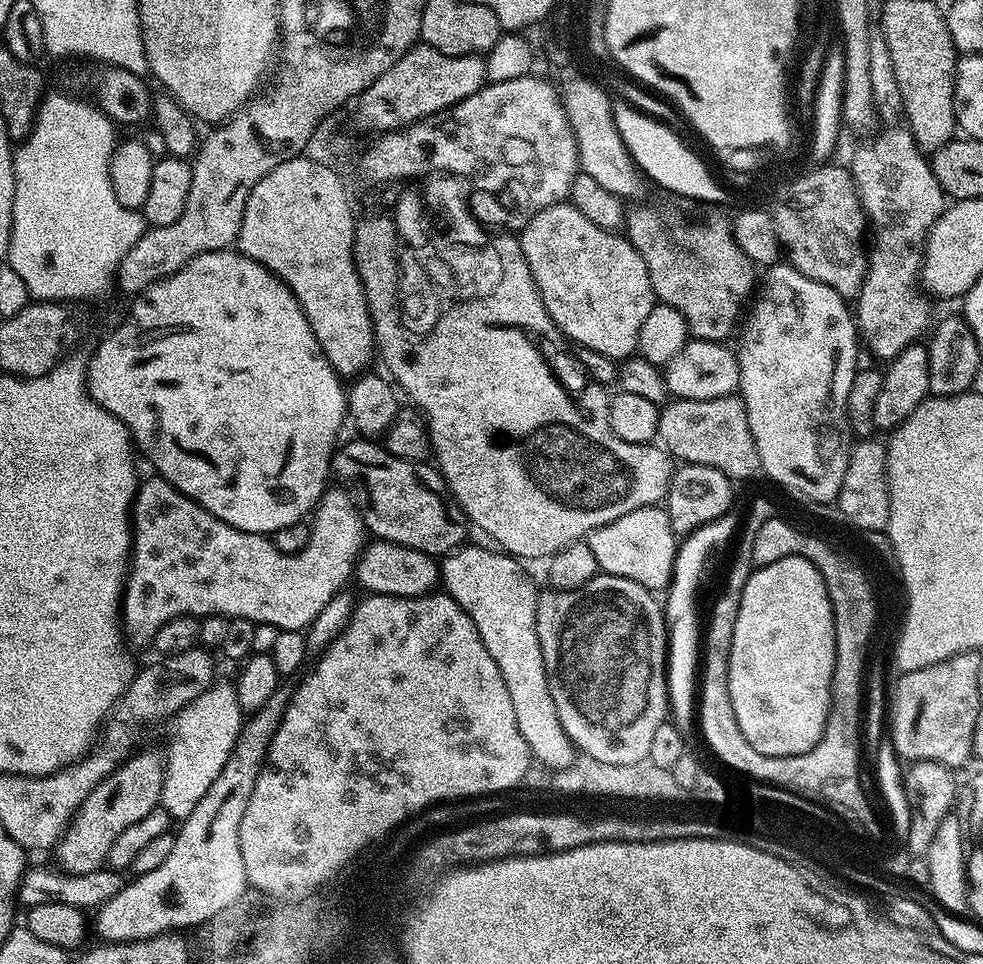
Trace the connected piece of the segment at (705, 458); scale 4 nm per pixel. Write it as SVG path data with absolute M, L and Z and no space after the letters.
M739 395L709 400L673 399L660 408L656 435L664 451L677 461L714 466L714 470L722 470L722 474L736 482L757 475L758 450L754 446L754 434L750 434L746 406Z

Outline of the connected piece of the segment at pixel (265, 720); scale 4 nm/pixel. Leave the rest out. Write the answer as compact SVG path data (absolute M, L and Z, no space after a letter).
M291 687L276 688L270 702L266 702L262 710L251 713L243 721L238 738L232 741L234 750L226 766L222 766L222 770L216 772L213 784L206 790L206 794L200 796L198 806L194 806L194 810L190 810L188 817L179 825L180 832L175 833L176 841L174 850L170 850L170 858L166 858L166 862L162 862L158 870L150 870L150 874L129 879L124 888L118 890L118 894L114 894L114 898L110 898L108 902L95 909L94 932L95 935L96 932L100 935L101 941L121 944L131 940L145 940L151 936L160 936L163 932L184 930L180 928L192 928L195 924L207 925L208 921L216 917L219 912L226 910L226 906L238 902L238 898L242 898L244 893L249 891L250 885L240 845L242 814L246 814L250 794L254 794L254 782L258 782L258 774L262 774L264 762L268 758L270 742L286 714L292 694Z

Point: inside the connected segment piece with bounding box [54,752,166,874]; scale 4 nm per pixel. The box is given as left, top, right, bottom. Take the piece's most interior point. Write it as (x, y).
(133, 789)

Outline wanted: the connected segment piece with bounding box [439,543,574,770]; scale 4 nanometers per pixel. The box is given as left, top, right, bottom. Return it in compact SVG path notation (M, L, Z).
M470 544L443 557L439 565L439 583L442 588L444 584L446 595L470 614L486 650L490 650L490 658L494 658L494 666L502 670L502 682L506 682L510 702L514 702L514 718L518 718L518 728L522 730L533 757L539 763L541 760L549 770L568 767L574 757L574 745L566 730L562 730L546 678L546 666L536 633L538 587L517 557L492 546L479 548Z

